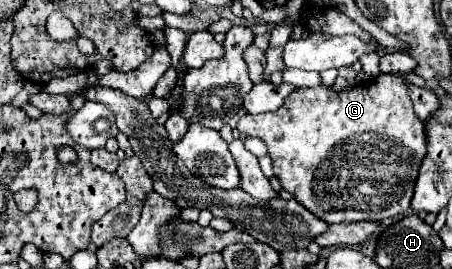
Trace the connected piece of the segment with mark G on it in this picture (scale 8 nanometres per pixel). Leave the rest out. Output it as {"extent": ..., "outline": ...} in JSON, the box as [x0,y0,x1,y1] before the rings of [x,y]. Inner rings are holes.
{"extent":[238,74,426,224],"outline":[[[380,74],[378,80],[366,80],[350,90],[334,92],[324,86],[298,88],[284,104],[266,114],[246,114],[238,120],[238,132],[266,142],[272,158],[274,176],[302,206],[328,224],[338,222],[380,222],[392,216],[404,216],[410,210],[414,180],[426,156],[424,126],[412,110],[402,78]]]}

